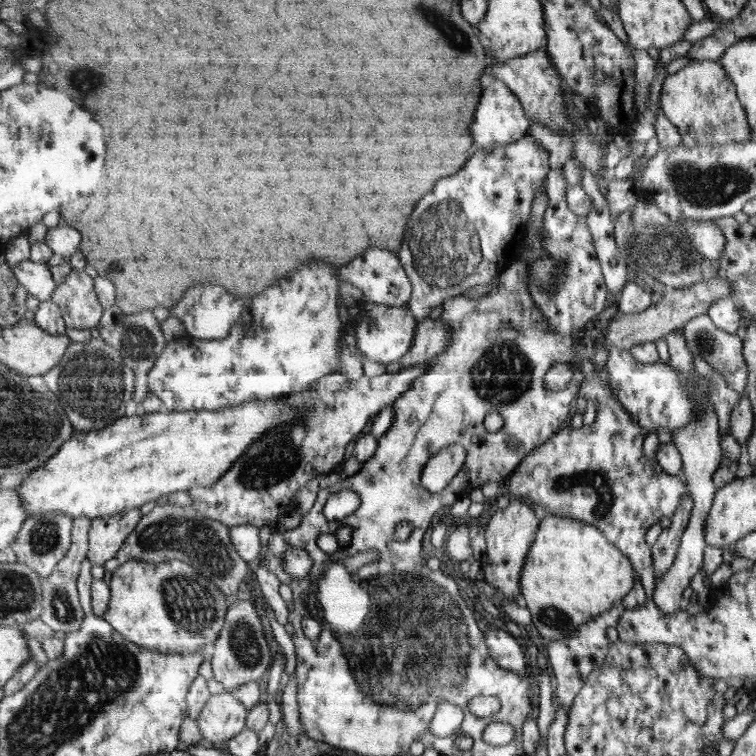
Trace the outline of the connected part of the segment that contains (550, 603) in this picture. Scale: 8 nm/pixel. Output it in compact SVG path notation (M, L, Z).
M547 513L540 521L536 542L530 548L522 572L522 603L532 612L532 622L543 638L549 639L549 642L561 641L573 637L581 625L621 603L635 588L635 571L632 560L609 542L600 528L575 518Z

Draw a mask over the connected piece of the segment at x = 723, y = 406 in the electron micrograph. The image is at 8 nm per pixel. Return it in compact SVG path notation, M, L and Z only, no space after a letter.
M692 356L694 370L707 380L707 397L712 404L713 411L717 417L719 435L727 433L731 409L741 398L741 391L731 390L726 385L724 376L714 370L705 362L701 356Z

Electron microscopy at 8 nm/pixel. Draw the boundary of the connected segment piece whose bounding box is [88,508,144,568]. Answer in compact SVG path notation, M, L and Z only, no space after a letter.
M134 508L132 511L93 519L88 530L88 559L92 565L102 568L115 558L143 517L141 510Z

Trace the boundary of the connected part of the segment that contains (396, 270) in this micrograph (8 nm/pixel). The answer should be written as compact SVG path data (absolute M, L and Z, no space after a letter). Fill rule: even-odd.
M371 248L348 262L345 268L338 272L341 281L348 281L363 294L363 301L384 304L392 307L403 307L412 298L412 283L401 262L398 252L382 248Z

